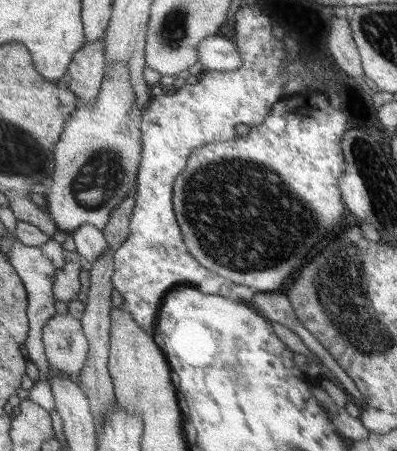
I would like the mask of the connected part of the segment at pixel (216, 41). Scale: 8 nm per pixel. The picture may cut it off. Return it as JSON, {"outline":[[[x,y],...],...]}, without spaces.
{"outline":[[[211,36],[200,41],[197,54],[203,71],[235,71],[243,63],[237,46],[222,36]]]}

